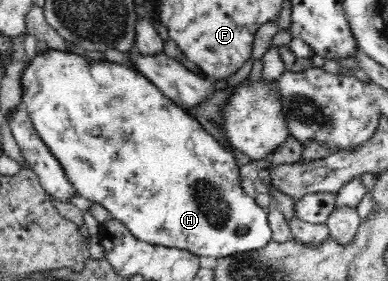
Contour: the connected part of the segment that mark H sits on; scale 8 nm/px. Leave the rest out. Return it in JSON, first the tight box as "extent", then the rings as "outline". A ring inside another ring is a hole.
{"extent":[21,49,272,259],"outline":[[[48,49],[47,51],[37,51],[35,58],[27,65],[27,69],[23,70],[21,86],[23,87],[22,104],[26,107],[36,133],[49,148],[49,152],[61,164],[67,181],[73,186],[75,193],[90,201],[91,204],[102,205],[113,219],[120,221],[137,239],[156,246],[175,247],[190,251],[197,257],[213,257],[213,259],[258,250],[272,240],[267,212],[265,209],[261,209],[257,202],[243,190],[240,167],[233,151],[215,140],[215,137],[203,128],[197,118],[193,117],[188,110],[179,107],[169,97],[165,97],[142,73],[129,66],[107,60],[89,60],[83,55],[77,55],[66,49]]]}

